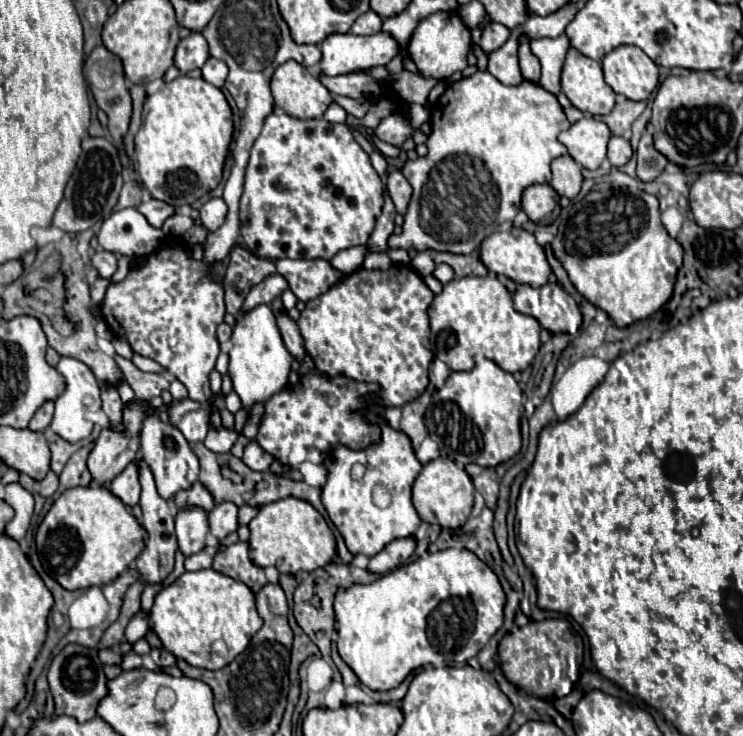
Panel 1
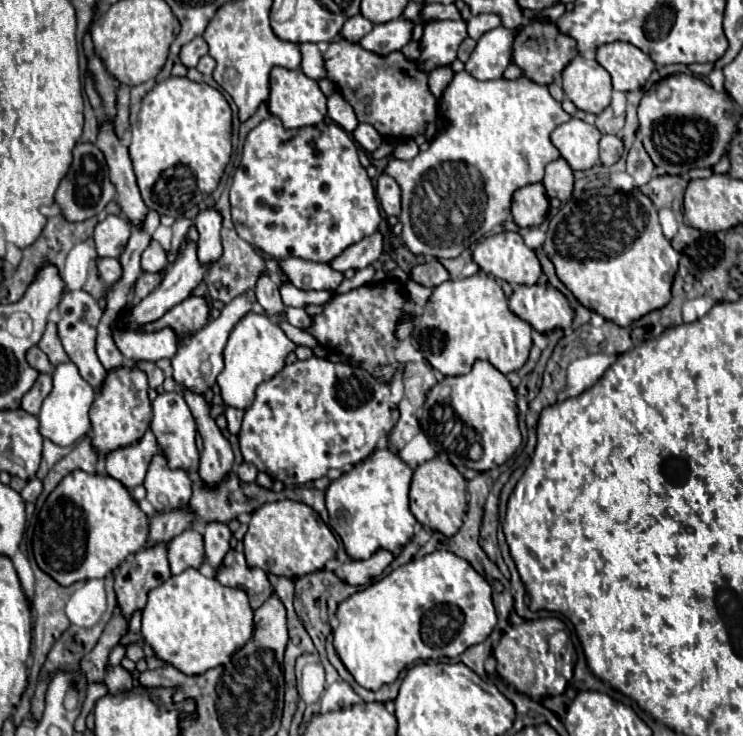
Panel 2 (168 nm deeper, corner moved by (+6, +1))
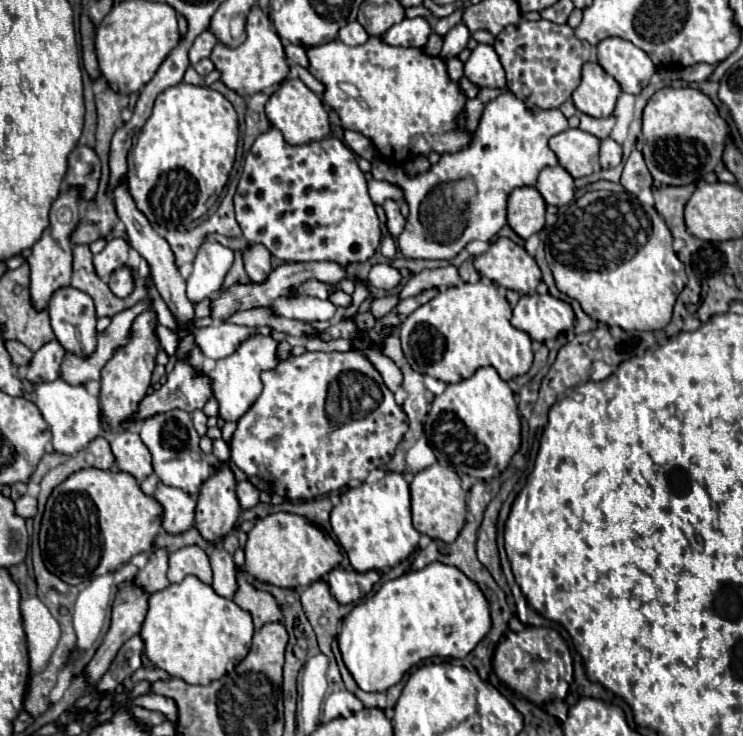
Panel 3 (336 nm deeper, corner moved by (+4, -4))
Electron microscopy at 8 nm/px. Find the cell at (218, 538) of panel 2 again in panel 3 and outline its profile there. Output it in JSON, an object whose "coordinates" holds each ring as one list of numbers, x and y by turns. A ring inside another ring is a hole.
{"coordinates":[[216,548,210,552,210,564,212,564,212,572,214,572,214,582,212,582,214,592,232,600,238,590,236,566,234,566,232,556,226,550]]}

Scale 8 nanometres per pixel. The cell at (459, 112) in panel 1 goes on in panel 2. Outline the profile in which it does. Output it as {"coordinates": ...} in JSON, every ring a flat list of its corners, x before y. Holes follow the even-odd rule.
{"coordinates":[[466,71,456,73,444,89,438,103,438,115,446,121,446,125,430,139,428,149,408,161,392,159,386,167,386,173,394,177,402,189,400,223,404,225,404,245,414,255,428,255,436,259,458,257,492,227,506,221,514,191,522,185,542,181,544,167,560,157,560,151,550,141,550,133,558,125,570,121,570,115,548,93,546,85,528,77,518,77,514,81,478,81]]}

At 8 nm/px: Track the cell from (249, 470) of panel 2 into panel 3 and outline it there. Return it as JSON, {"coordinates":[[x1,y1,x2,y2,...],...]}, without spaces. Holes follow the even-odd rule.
{"coordinates":[[244,480,236,486,236,496,238,496,242,510,250,510,258,504,258,490,248,480]]}

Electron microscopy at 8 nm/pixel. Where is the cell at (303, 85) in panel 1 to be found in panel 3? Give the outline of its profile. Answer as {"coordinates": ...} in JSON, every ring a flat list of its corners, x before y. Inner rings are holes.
{"coordinates":[[290,78,280,84,280,88,266,102,266,116,274,128,284,134,288,144,310,144,326,138,330,134,328,110,324,108,318,94,314,94,300,78]]}

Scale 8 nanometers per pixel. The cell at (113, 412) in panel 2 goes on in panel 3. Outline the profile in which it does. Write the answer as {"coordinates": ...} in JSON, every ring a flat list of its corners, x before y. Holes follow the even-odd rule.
{"coordinates":[[152,308,144,310,136,316,130,328,130,340,128,344,120,346,114,356,106,362,102,368,102,390,100,390,100,408,104,416,108,418,108,424,112,428,118,428,126,418,134,414,138,408,138,402,146,396,146,390,150,388,150,376,156,366,156,354,158,354,158,336,156,336,156,312]]}

